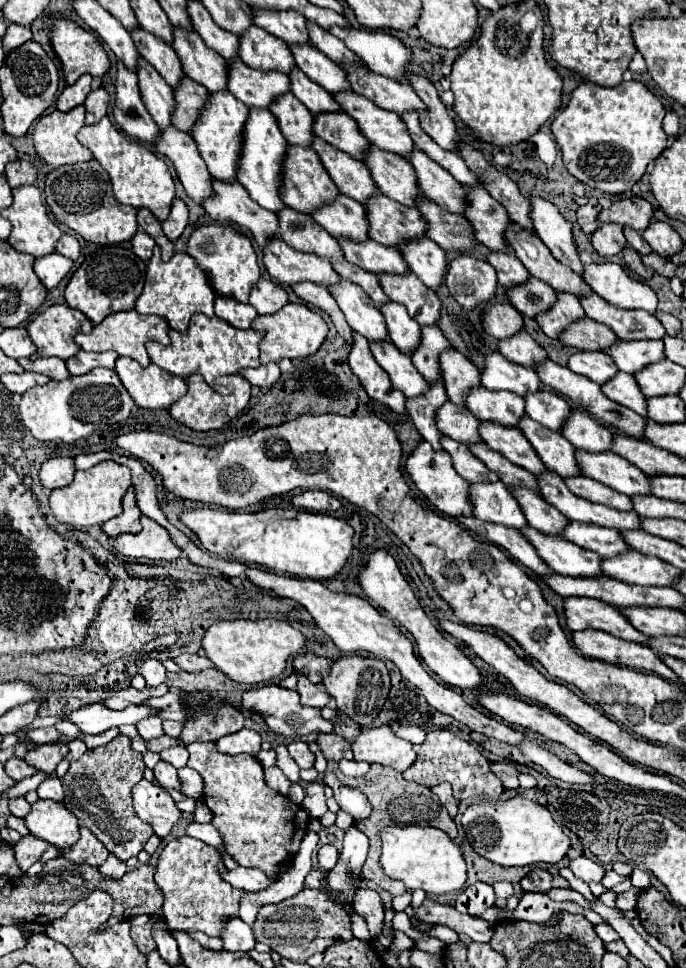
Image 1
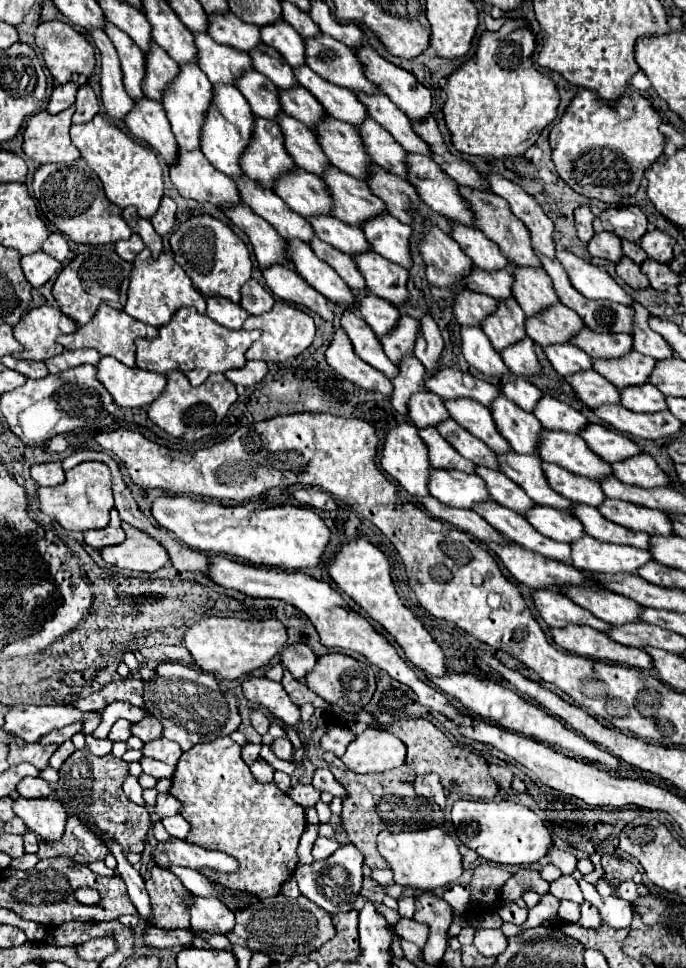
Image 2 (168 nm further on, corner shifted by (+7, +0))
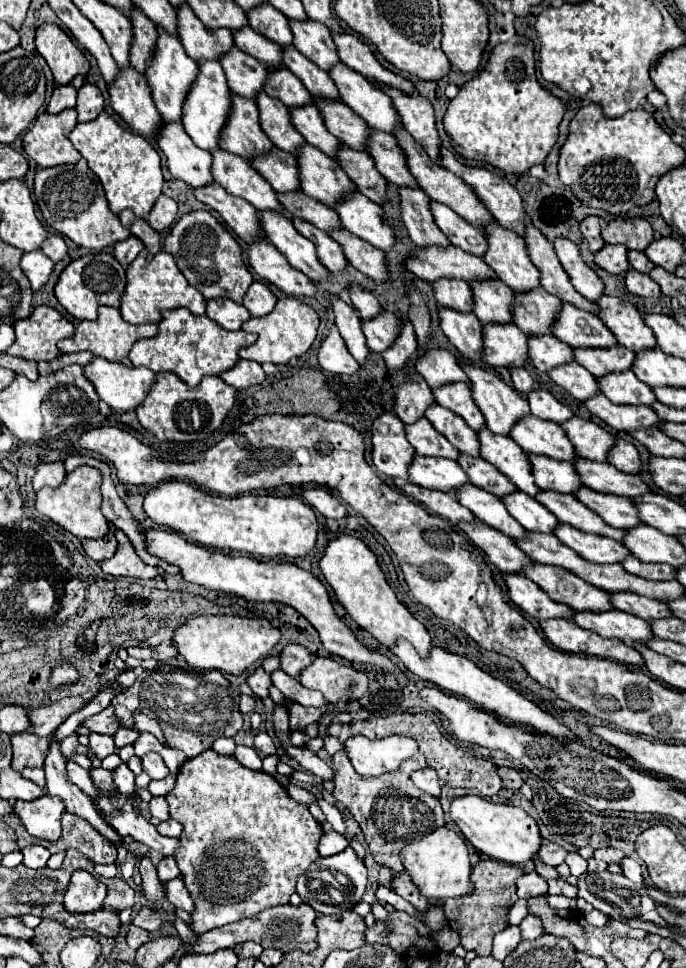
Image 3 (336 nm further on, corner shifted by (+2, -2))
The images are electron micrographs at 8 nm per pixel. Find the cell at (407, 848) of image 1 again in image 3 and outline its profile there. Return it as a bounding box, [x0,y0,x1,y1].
[399,827,471,899]

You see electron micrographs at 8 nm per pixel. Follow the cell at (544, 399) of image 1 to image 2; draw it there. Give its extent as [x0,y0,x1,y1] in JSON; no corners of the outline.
[500,377,542,411]

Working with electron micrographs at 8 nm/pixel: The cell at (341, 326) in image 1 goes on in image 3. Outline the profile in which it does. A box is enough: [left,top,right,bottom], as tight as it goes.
[249,241,317,297]

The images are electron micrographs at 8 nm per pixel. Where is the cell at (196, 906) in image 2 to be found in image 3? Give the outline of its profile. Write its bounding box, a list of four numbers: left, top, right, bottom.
[167,877,195,913]

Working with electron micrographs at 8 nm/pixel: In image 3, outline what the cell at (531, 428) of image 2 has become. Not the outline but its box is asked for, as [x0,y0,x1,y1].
[461,363,531,437]

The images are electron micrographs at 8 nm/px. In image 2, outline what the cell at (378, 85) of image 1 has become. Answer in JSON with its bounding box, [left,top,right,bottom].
[304,33,376,93]

